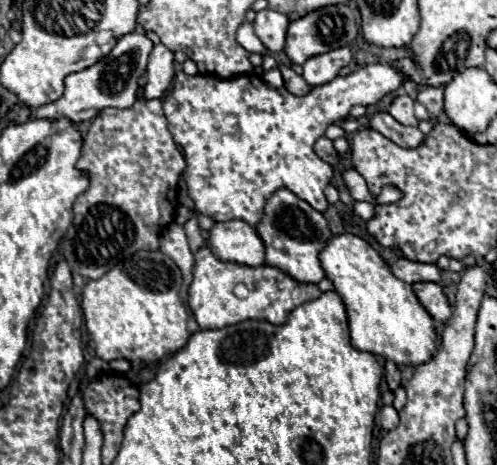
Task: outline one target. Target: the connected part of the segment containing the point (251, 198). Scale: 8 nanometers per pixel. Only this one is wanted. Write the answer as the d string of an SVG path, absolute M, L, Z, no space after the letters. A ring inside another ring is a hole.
M370 64L352 72L348 76L336 76L324 86L314 86L304 98L296 98L284 86L270 88L256 74L242 74L236 78L220 80L216 76L196 74L188 76L178 72L172 80L172 88L164 96L164 114L168 118L168 130L174 142L182 146L186 158L186 184L188 194L194 200L196 212L214 218L216 222L246 220L256 226L262 220L266 200L280 188L288 188L298 198L308 202L314 210L326 212L328 202L324 198L324 188L332 180L332 166L318 158L314 152L314 142L324 136L324 130L332 122L340 122L348 116L350 108L356 104L376 104L386 94L394 92L402 84L402 74L392 66Z

